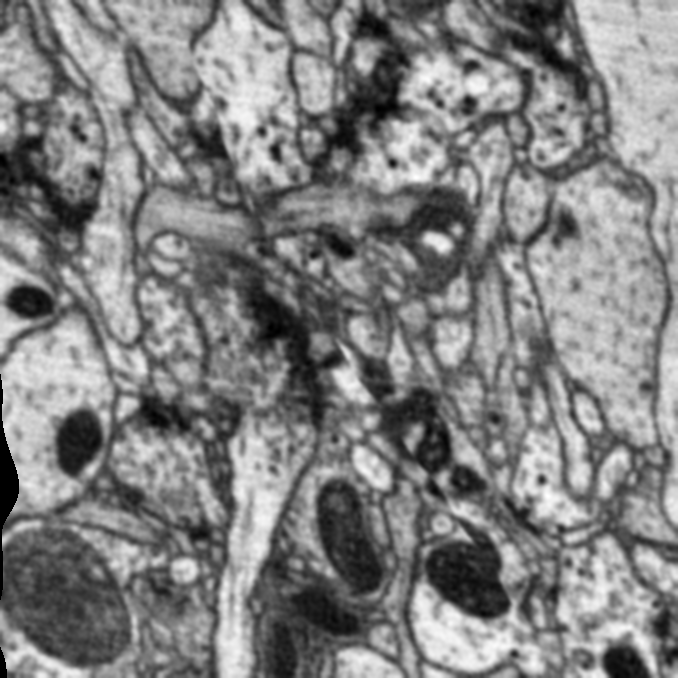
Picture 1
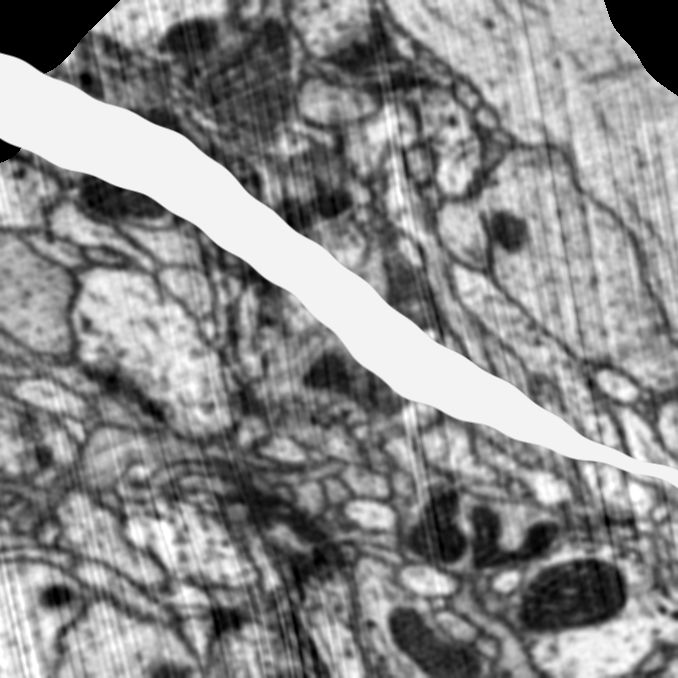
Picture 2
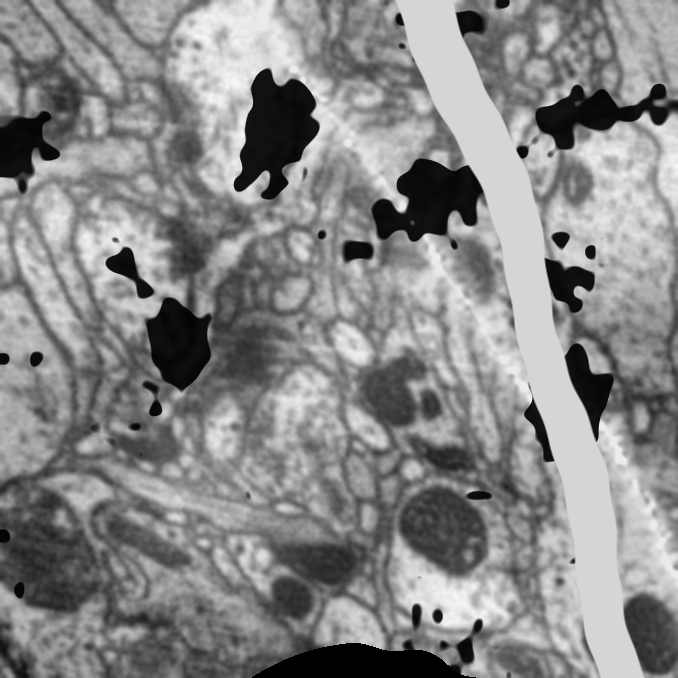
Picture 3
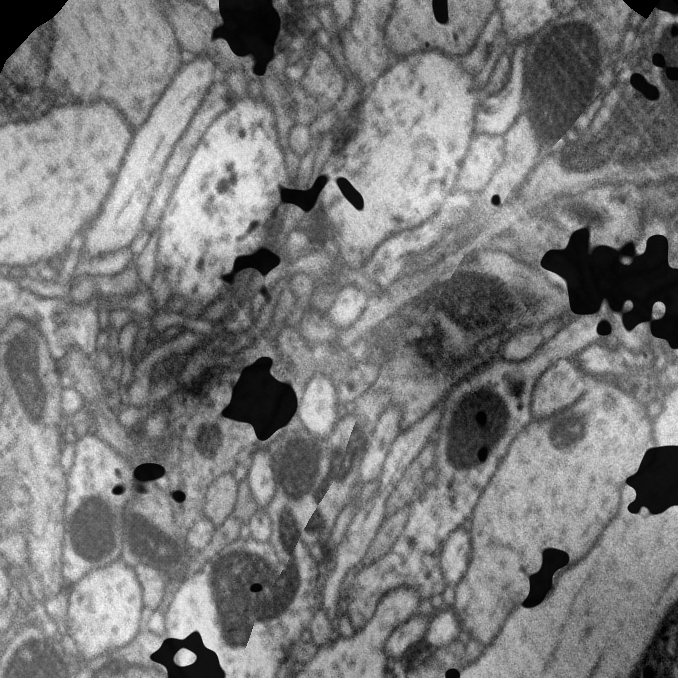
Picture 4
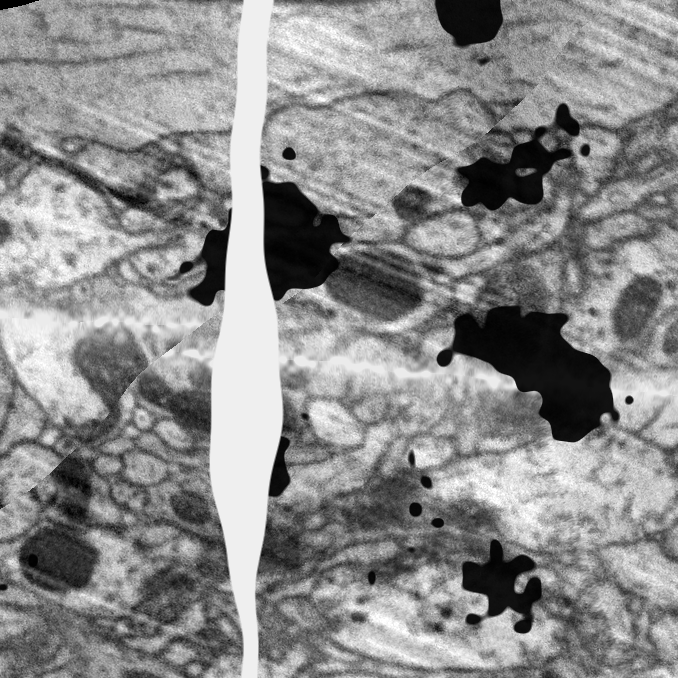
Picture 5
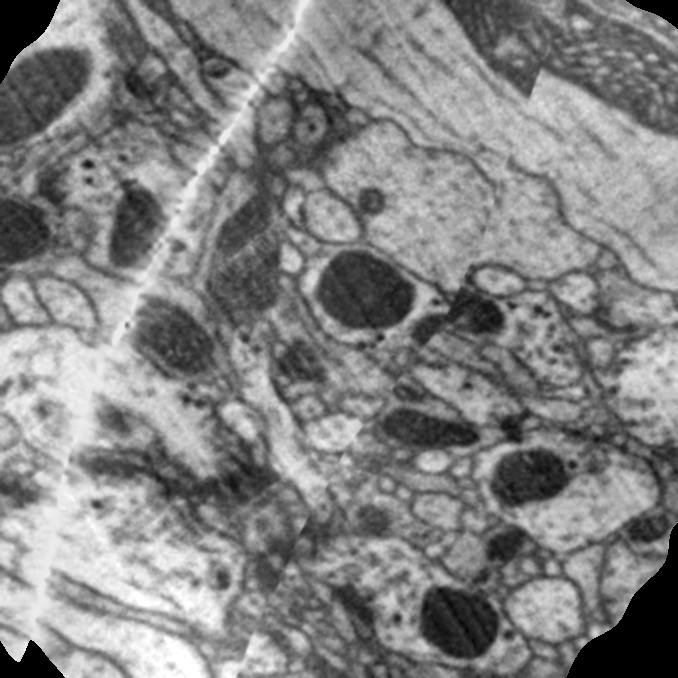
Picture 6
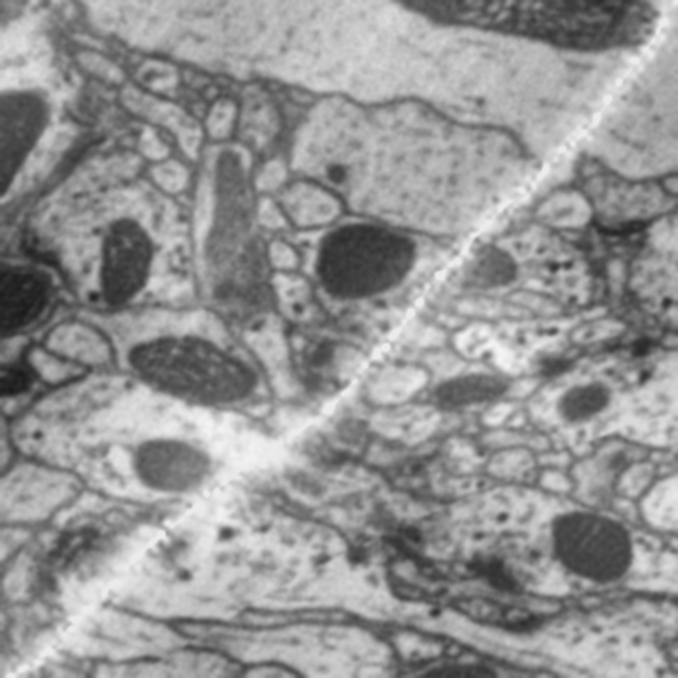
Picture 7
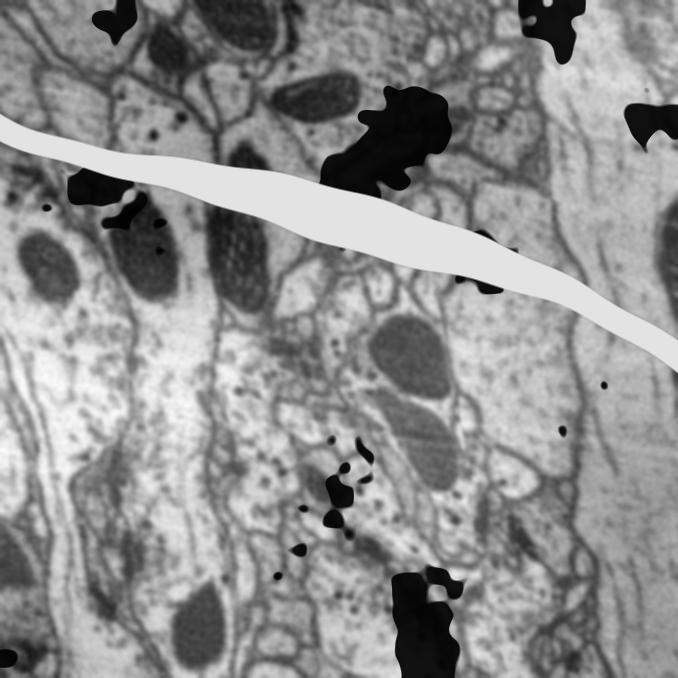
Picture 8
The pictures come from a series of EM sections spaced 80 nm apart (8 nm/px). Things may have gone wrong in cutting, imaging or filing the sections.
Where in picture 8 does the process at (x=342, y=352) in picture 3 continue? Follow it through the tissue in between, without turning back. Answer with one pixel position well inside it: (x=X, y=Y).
(x=296, y=417)

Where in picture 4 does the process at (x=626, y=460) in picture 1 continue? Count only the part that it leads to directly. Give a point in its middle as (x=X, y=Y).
(x=403, y=640)

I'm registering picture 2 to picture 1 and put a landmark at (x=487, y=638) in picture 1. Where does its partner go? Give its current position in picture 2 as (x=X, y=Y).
(x=620, y=630)

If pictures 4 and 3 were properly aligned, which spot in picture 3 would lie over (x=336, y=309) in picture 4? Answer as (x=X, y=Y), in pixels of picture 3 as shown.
(x=299, y=266)

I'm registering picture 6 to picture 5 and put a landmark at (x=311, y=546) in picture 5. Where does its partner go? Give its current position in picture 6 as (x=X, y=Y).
(x=270, y=543)

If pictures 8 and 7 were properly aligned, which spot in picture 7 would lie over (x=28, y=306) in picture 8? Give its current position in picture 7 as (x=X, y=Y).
(x=193, y=583)

